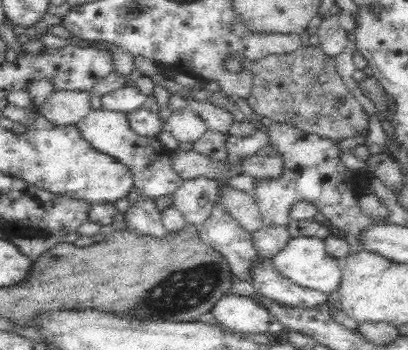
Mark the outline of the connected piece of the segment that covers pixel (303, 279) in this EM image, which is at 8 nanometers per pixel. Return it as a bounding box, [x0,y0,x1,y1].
[271,236,341,294]

